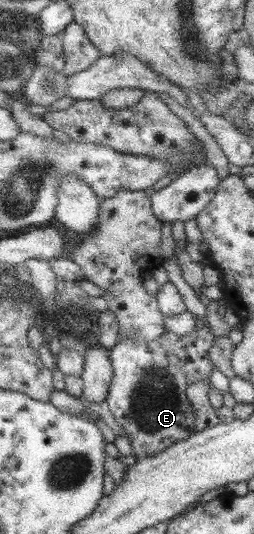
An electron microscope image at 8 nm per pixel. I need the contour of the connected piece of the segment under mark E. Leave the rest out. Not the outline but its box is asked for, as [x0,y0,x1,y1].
[105,320,212,459]

